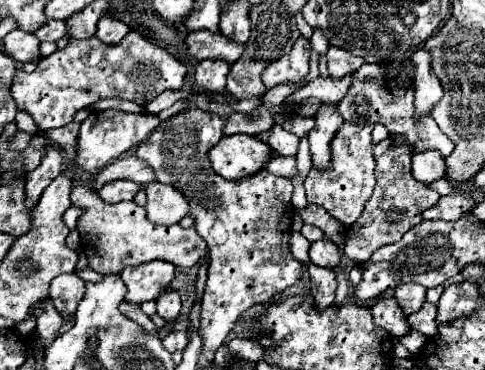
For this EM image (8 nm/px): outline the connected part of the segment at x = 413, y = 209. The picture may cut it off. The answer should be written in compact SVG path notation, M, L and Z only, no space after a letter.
M389 137L389 139L381 141L379 145L373 147L373 153L375 153L375 161L377 161L375 191L373 191L371 199L365 203L365 209L359 215L359 219L355 221L355 225L351 225L345 233L343 253L357 263L367 261L367 257L371 257L371 253L375 249L399 241L411 227L415 227L423 221L421 213L425 209L429 209L431 205L435 205L441 197L437 191L433 191L427 185L413 179L411 151L397 137Z

